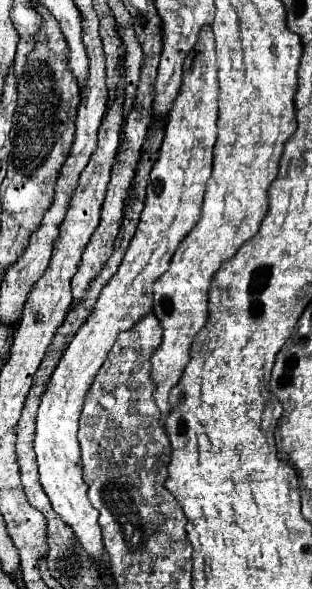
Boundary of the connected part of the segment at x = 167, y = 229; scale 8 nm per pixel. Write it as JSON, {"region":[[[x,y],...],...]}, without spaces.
{"region":[[[202,28],[194,50],[184,62],[184,80],[178,98],[170,110],[160,156],[152,166],[146,186],[144,210],[136,234],[116,270],[116,274],[102,288],[96,306],[82,328],[74,334],[66,352],[62,354],[56,370],[52,372],[46,392],[42,394],[38,408],[38,434],[34,438],[34,450],[38,458],[40,484],[50,498],[54,512],[74,530],[80,546],[88,558],[100,564],[104,560],[102,530],[98,524],[98,512],[90,504],[86,492],[88,486],[82,480],[82,462],[78,448],[78,418],[82,412],[84,396],[92,386],[108,348],[112,348],[116,336],[122,330],[132,328],[144,314],[152,310],[152,284],[168,270],[170,260],[182,242],[182,238],[196,226],[202,212],[202,196],[206,180],[212,172],[212,148],[216,142],[216,118],[218,118],[218,76],[216,76],[216,52],[210,28]]]}

